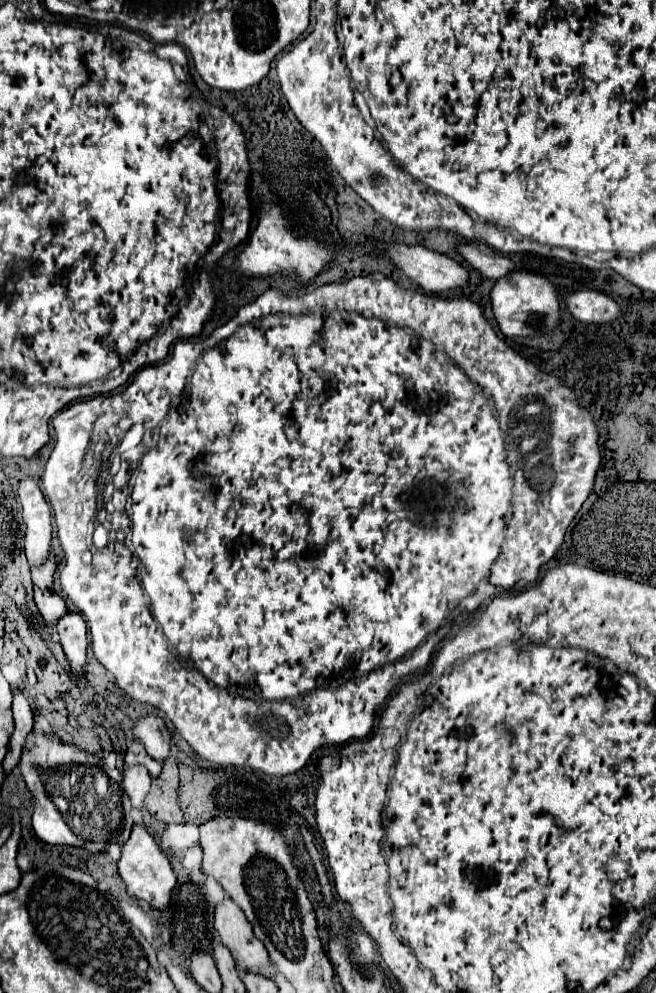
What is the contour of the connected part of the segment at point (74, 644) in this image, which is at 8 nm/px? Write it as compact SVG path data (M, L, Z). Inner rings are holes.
M68 613L56 623L62 649L70 663L70 673L74 677L84 675L86 667L86 649L88 649L88 635L86 623L78 613Z

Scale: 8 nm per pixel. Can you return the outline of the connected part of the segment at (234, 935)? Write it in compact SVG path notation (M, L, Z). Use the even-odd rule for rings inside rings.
M230 897L216 905L214 929L220 933L222 943L230 949L238 969L272 977L268 951L264 949L262 941L254 939L252 925L246 921L242 909L238 909L234 901L230 901Z

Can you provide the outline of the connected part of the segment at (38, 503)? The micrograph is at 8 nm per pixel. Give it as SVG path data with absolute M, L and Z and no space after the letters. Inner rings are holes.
M23 480L18 489L18 499L24 509L26 539L24 551L30 567L46 563L52 539L52 509L34 480Z

